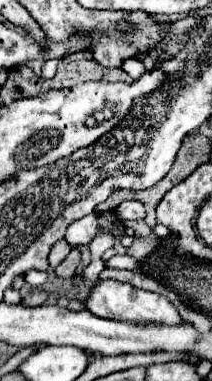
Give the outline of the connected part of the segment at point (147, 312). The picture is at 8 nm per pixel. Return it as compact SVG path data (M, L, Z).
M97 280L89 296L85 298L85 308L99 318L113 318L113 320L127 320L127 322L163 322L163 324L177 324L183 322L179 312L171 306L171 302L153 292L145 292L141 288L135 288L127 282L119 280Z

